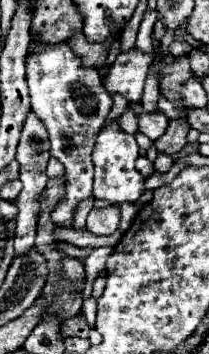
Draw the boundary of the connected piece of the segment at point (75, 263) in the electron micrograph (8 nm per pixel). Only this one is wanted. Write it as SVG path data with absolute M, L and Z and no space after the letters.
M66 258L64 260L64 278L74 280L84 276L84 262L80 258Z

